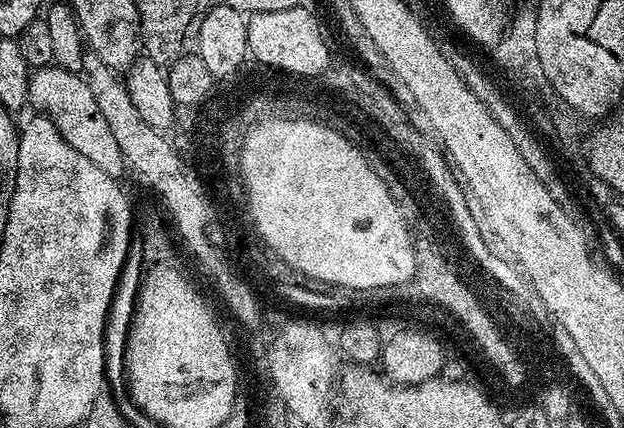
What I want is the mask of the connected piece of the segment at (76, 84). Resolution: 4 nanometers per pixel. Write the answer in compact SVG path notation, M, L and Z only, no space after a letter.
M55 63L32 69L28 79L28 105L36 108L33 110L37 114L50 118L54 127L58 127L62 139L66 139L74 151L86 155L94 167L102 167L102 171L111 177L123 178L126 172L124 155L110 131L110 124L103 114L104 109L98 107L97 99L80 73L72 73Z

